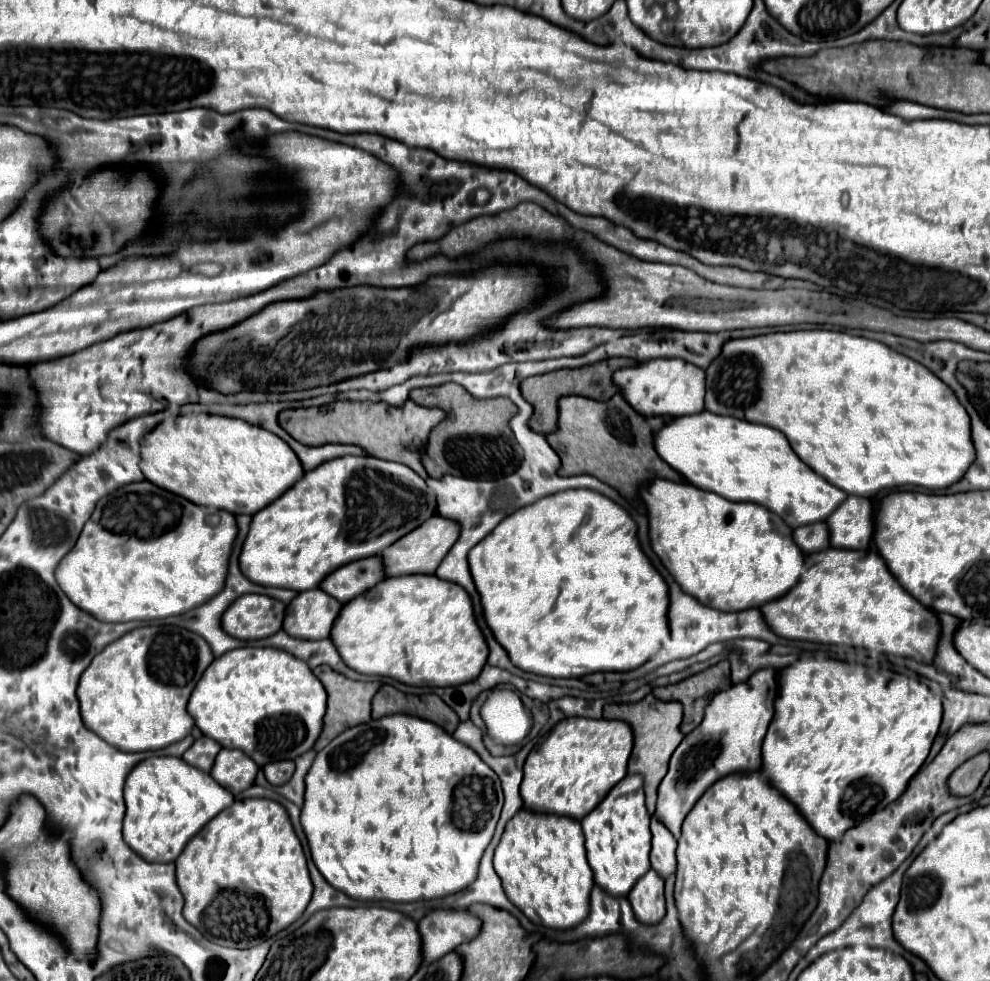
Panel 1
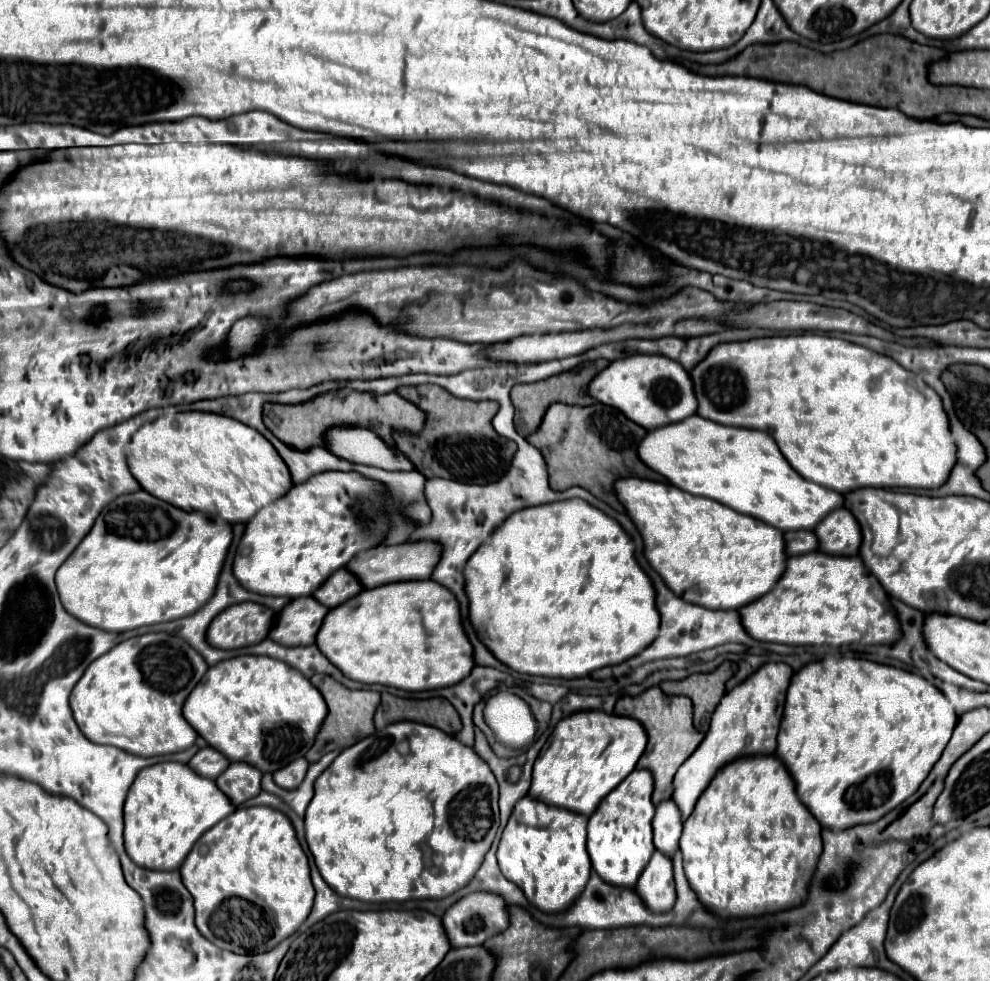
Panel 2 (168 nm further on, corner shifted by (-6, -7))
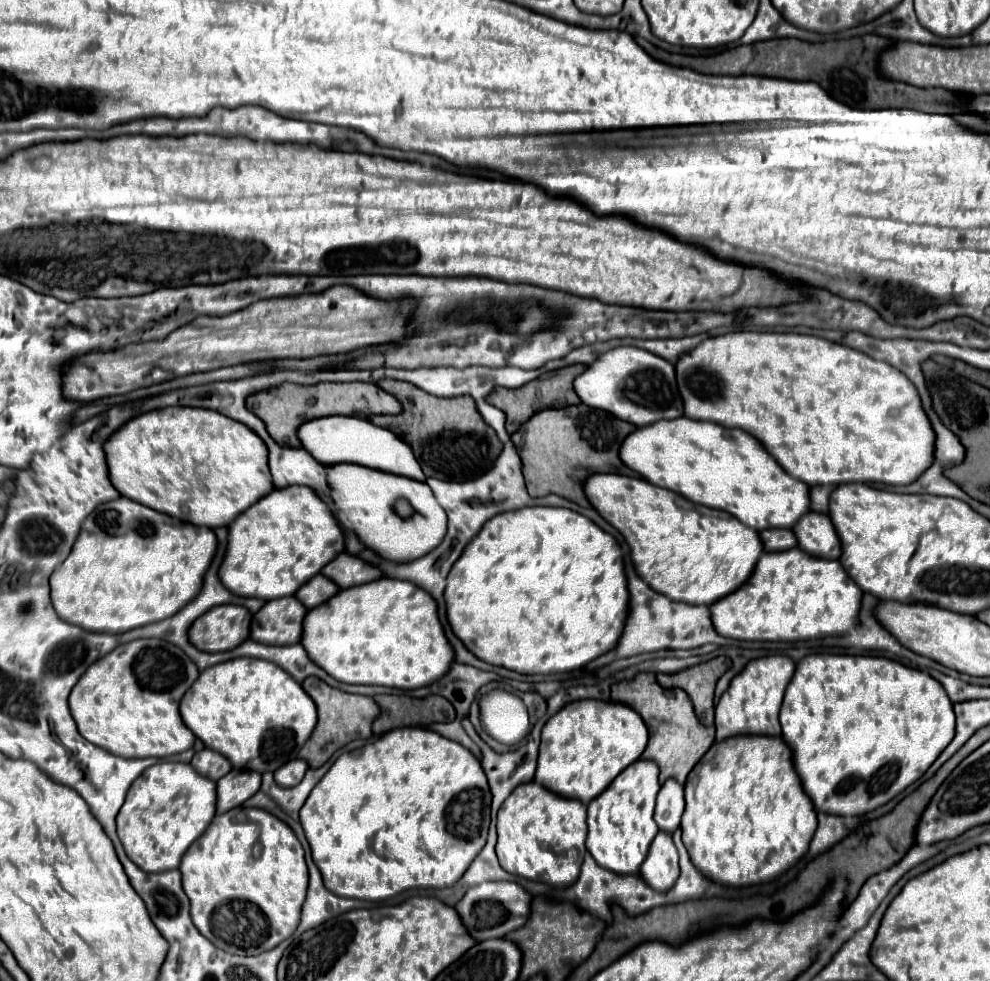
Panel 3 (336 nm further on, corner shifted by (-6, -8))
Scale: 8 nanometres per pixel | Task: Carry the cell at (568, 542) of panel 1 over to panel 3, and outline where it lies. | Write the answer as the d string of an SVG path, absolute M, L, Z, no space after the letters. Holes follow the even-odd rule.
M525 507L515 509L507 513L499 513L489 519L489 523L483 525L483 529L477 533L477 537L471 539L471 543L463 549L463 555L455 561L455 565L449 571L447 585L445 585L445 611L447 621L455 633L463 641L463 645L481 661L499 665L517 673L535 675L535 673L565 673L575 671L593 661L597 655L603 655L617 643L617 635L621 635L621 623L625 619L625 607L629 607L629 591L625 591L625 573L623 573L623 551L619 543L605 531L601 531L593 521L587 517L563 509L563 507Z

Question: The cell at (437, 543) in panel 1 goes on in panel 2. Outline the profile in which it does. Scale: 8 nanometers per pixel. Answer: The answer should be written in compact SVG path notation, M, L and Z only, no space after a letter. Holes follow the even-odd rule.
M419 540L419 542L403 542L395 546L377 546L377 550L367 550L365 554L353 558L347 570L357 574L359 582L365 584L365 588L377 588L377 586L401 582L401 580L429 580L439 560L441 560L439 542Z

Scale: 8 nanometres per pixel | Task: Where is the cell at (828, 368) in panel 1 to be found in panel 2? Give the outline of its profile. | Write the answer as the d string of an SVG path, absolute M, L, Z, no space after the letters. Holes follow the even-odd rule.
M797 334L797 336L773 336L773 338L755 338L747 342L729 342L713 348L709 356L699 362L691 372L693 384L695 384L695 394L699 400L699 410L697 414L725 424L725 426L741 426L741 428L755 428L755 430L765 430L769 432L775 442L779 444L783 456L787 462L807 480L821 484L825 488L831 488L835 492L847 494L853 492L855 488L939 488L947 482L947 476L951 474L955 462L957 462L957 444L955 436L949 432L949 416L943 408L941 398L933 388L929 388L921 378L885 354L877 354L865 346L851 344L847 340L831 338L831 336L819 336L819 334Z

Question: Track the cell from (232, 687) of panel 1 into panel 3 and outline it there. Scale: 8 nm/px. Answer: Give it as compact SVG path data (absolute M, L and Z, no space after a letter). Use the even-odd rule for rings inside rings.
M245 657L231 659L201 671L193 687L181 699L179 711L183 723L195 733L195 737L203 741L207 749L225 755L235 769L249 769L257 773L275 771L283 763L295 759L317 723L317 707L313 699L291 675L285 675L285 671L281 671L281 667L273 667L273 663Z

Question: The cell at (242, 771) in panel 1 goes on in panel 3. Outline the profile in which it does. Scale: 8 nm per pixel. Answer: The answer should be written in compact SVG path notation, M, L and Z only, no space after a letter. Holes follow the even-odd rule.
M233 769L225 779L217 781L217 815L243 805L259 791L261 775L257 771Z

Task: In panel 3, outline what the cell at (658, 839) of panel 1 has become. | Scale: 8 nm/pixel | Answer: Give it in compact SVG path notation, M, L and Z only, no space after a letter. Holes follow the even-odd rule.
M667 779L657 795L657 807L655 807L655 821L661 831L675 831L679 827L681 815L685 809L683 799L683 785L679 785L675 779Z

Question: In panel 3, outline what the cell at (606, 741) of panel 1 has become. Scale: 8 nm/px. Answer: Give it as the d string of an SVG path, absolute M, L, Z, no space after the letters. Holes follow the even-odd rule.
M601 699L571 701L561 707L541 731L535 781L561 797L579 799L587 805L603 793L627 765L641 757L645 743L647 727L631 707Z

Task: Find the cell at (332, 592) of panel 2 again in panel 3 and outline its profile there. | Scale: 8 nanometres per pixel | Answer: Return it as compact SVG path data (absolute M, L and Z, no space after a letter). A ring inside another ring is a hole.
M315 575L313 579L309 579L309 581L295 593L295 597L297 597L307 609L313 609L313 607L325 603L327 599L331 599L335 593L337 593L335 583L331 583L331 581L325 579L323 575Z

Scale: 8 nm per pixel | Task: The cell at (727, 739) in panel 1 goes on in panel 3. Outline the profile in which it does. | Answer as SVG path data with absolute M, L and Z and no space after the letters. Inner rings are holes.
M767 655L749 661L743 671L733 677L729 689L719 699L715 709L717 741L729 735L781 735L779 709L793 671L795 661L787 655Z

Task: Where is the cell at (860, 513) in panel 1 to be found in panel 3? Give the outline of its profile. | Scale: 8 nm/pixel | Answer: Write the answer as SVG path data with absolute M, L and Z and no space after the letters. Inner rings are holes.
M805 513L791 531L797 535L797 547L807 555L819 559L839 559L841 543L827 515Z

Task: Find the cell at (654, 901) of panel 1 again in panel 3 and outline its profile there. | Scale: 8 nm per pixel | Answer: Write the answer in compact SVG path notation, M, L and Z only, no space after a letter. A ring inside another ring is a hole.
M659 831L649 847L647 859L641 865L641 875L657 891L667 891L677 881L679 875L679 853L671 839L671 833Z

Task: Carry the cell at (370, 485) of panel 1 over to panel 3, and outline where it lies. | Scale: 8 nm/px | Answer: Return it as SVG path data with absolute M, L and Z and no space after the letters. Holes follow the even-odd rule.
M285 487L273 489L265 499L253 503L245 509L231 525L227 535L227 551L223 563L219 567L219 579L235 595L241 597L257 597L257 599L279 599L293 595L303 583L315 577L325 563L345 551L343 545L343 531L335 515L331 513L329 505L325 505L311 489L307 487Z

